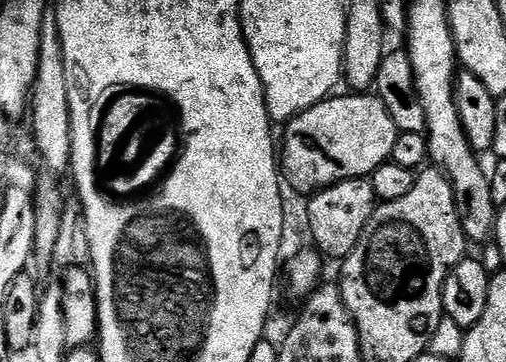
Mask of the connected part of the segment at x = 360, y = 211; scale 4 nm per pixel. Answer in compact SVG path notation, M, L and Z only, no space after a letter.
M363 178L348 179L324 188L316 192L308 200L308 203L309 231L313 234L314 243L312 246L326 260L344 261L351 253L351 249L355 249L355 245L359 241L374 207L378 206L379 200L373 191L372 182L368 178Z

